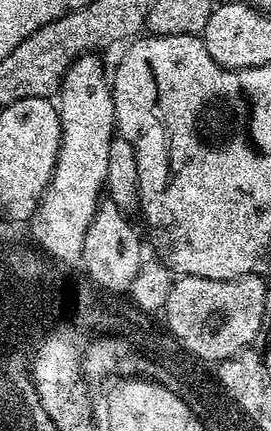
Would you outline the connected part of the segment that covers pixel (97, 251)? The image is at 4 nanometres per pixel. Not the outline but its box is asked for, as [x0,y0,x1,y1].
[80,201,142,292]

